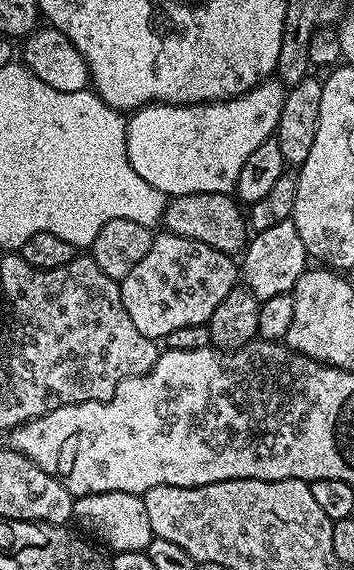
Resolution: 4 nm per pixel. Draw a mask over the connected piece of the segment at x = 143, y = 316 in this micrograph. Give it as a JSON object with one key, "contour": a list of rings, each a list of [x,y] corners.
{"contour":[[[166,232],[156,233],[151,239],[149,252],[119,282],[121,300],[125,300],[125,312],[129,312],[137,332],[141,336],[156,340],[166,340],[169,332],[177,332],[177,328],[205,326],[211,321],[217,304],[229,296],[229,292],[237,285],[237,262],[232,255],[222,254],[217,248],[209,248],[209,244],[201,244],[197,240],[189,240],[185,236],[177,236]]]}

